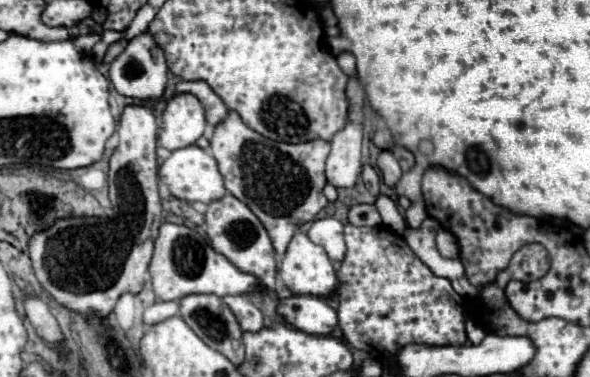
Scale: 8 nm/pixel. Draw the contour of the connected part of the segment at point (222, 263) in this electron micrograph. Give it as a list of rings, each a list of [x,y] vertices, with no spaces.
[[[164,222],[154,242],[154,256],[150,262],[152,286],[158,300],[180,300],[188,294],[214,294],[214,296],[248,296],[264,292],[260,278],[238,270],[224,254],[218,254],[210,242],[196,230]]]

